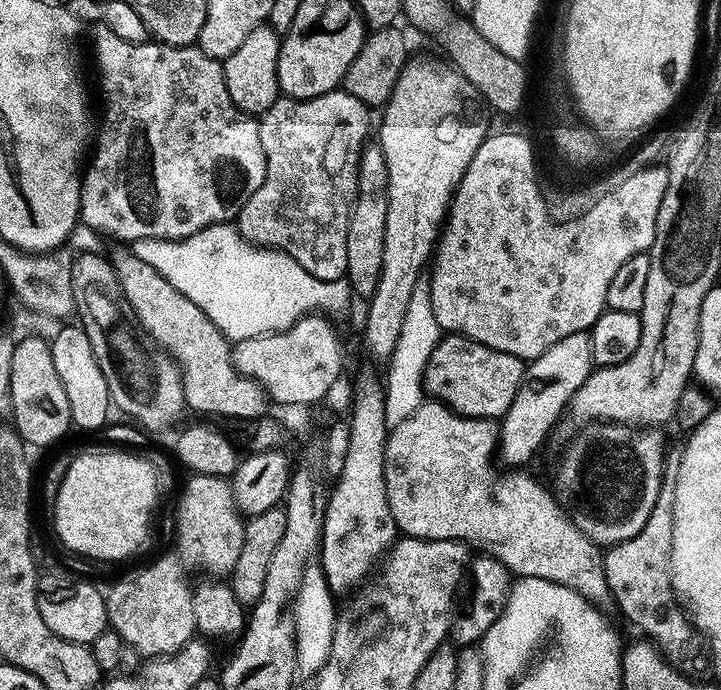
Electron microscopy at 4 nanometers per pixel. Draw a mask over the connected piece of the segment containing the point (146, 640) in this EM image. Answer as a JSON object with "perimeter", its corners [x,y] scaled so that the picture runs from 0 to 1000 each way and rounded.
{"perimeter":[[[248,810],[216,812],[207,823],[172,835],[155,854],[148,854],[150,901],[154,914],[165,919],[179,941],[196,945],[200,954],[236,951],[268,926],[268,848],[261,848],[262,830]]]}

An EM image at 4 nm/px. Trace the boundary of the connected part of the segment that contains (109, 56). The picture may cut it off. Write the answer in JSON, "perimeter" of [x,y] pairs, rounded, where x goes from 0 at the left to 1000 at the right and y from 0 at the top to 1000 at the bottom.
{"perimeter":[[[135,39],[133,54],[128,58],[128,75],[133,80],[133,99],[139,103],[139,139],[144,143],[144,164],[136,168],[136,190],[130,197],[130,219],[126,222],[128,239],[121,239],[111,270],[111,312],[114,325],[133,336],[146,336],[161,348],[193,351],[197,345],[215,348],[257,348],[259,342],[275,339],[294,325],[315,325],[333,312],[336,299],[363,270],[369,258],[369,217],[363,217],[361,175],[343,162],[331,162],[322,152],[319,130],[313,130],[311,96],[307,88],[287,81],[279,70],[264,64],[241,67],[221,61],[187,64],[175,61],[158,49],[158,43]]]}

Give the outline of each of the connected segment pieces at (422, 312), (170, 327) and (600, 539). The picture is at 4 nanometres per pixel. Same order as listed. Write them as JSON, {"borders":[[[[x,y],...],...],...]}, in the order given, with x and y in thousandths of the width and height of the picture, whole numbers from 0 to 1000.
{"borders":[[[[584,409],[574,414],[574,423],[569,426],[569,438],[563,443],[563,459],[558,467],[558,478],[553,480],[552,496],[548,499],[535,532],[538,542],[533,546],[534,577],[535,577],[535,609],[541,620],[549,619],[558,610],[562,610],[574,594],[588,581],[587,549],[591,525],[596,513],[605,504],[606,496],[613,490],[613,478],[606,472],[606,464],[602,461],[599,439],[594,426],[592,410]]],[[[187,364],[157,370],[154,380],[169,426],[175,426],[175,438],[180,438],[194,471],[250,535],[255,583],[262,593],[284,597],[288,603],[318,603],[336,612],[355,610],[373,596],[374,586],[366,564],[355,552],[334,545],[323,532],[316,488],[305,483],[300,468],[276,443],[264,438],[258,426],[236,414],[236,409],[230,409],[214,386],[197,380]]],[[[827,612],[811,626],[804,626],[788,643],[777,674],[771,678],[770,717],[795,762],[807,768],[813,780],[825,788],[847,791],[863,788],[879,780],[904,745],[915,720],[921,690],[921,632],[920,625],[904,617],[872,617],[853,612]]]]}

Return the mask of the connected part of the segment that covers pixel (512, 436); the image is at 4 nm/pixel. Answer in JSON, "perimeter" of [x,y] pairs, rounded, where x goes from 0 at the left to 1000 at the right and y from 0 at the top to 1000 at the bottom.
{"perimeter":[[[798,481],[779,496],[768,496],[757,509],[728,532],[727,552],[721,557],[718,571],[713,571],[713,583],[707,583],[707,594],[691,614],[691,661],[705,675],[727,675],[732,665],[748,652],[760,632],[760,625],[771,614],[777,601],[784,601],[792,587],[793,572],[821,543],[824,529],[818,513],[816,481]]]}

